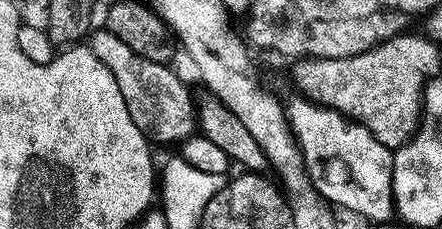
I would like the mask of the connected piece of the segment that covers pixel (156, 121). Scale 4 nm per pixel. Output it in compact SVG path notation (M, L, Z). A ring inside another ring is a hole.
M107 28L96 29L89 38L90 50L110 68L119 80L120 91L127 99L127 108L135 126L146 133L152 143L181 144L188 141L197 130L199 110L190 90L168 65L147 61L131 51L114 33Z

